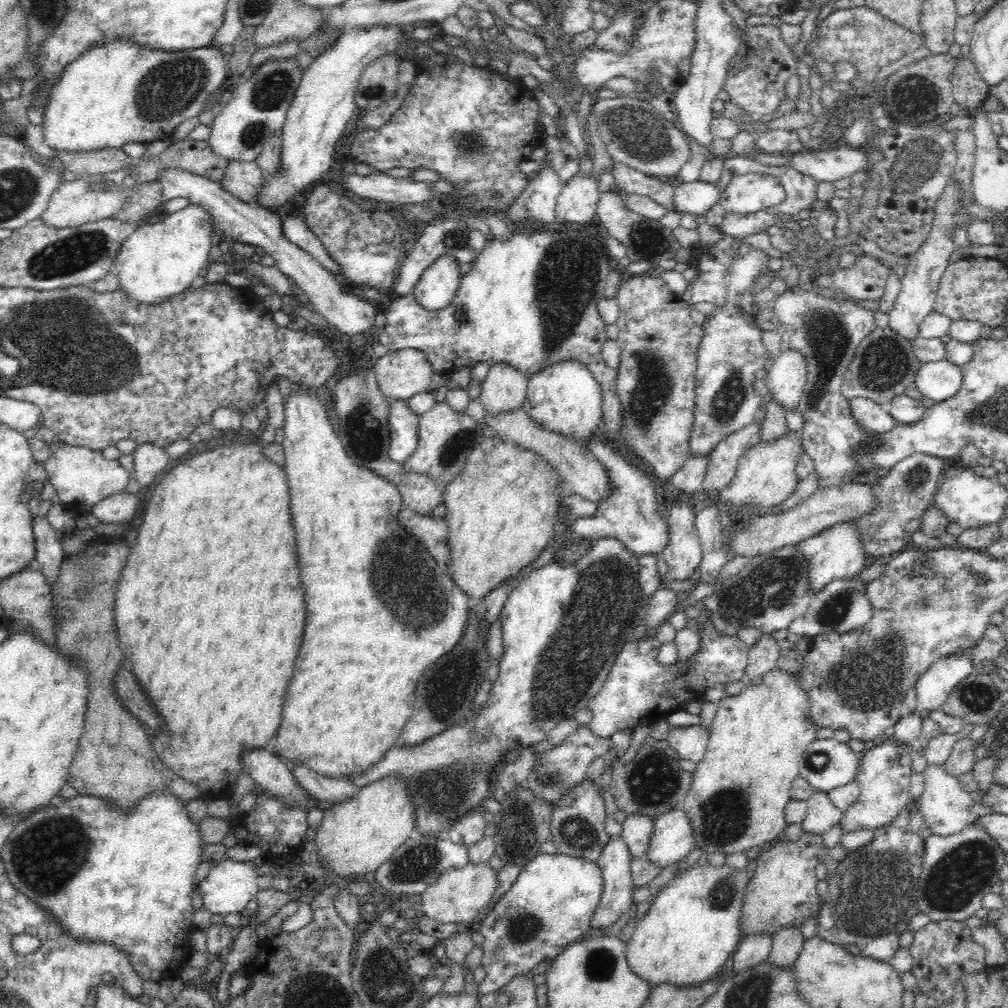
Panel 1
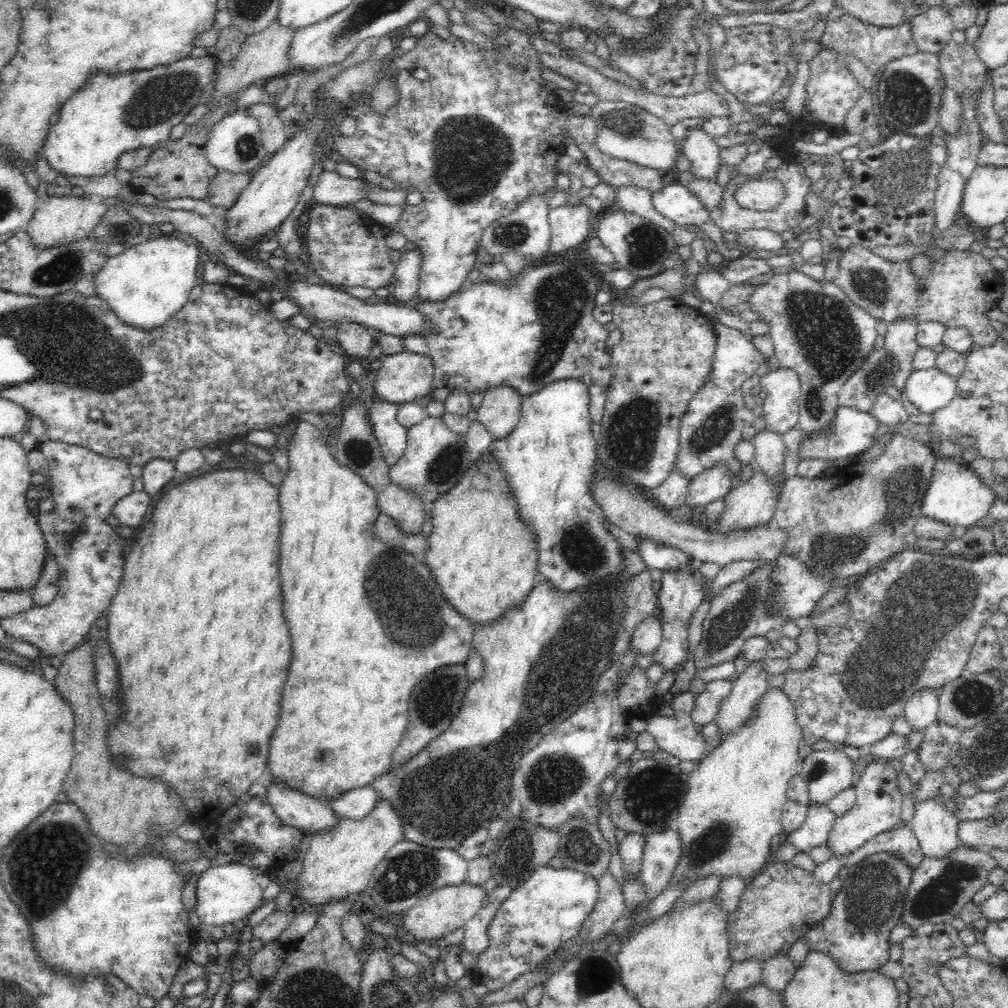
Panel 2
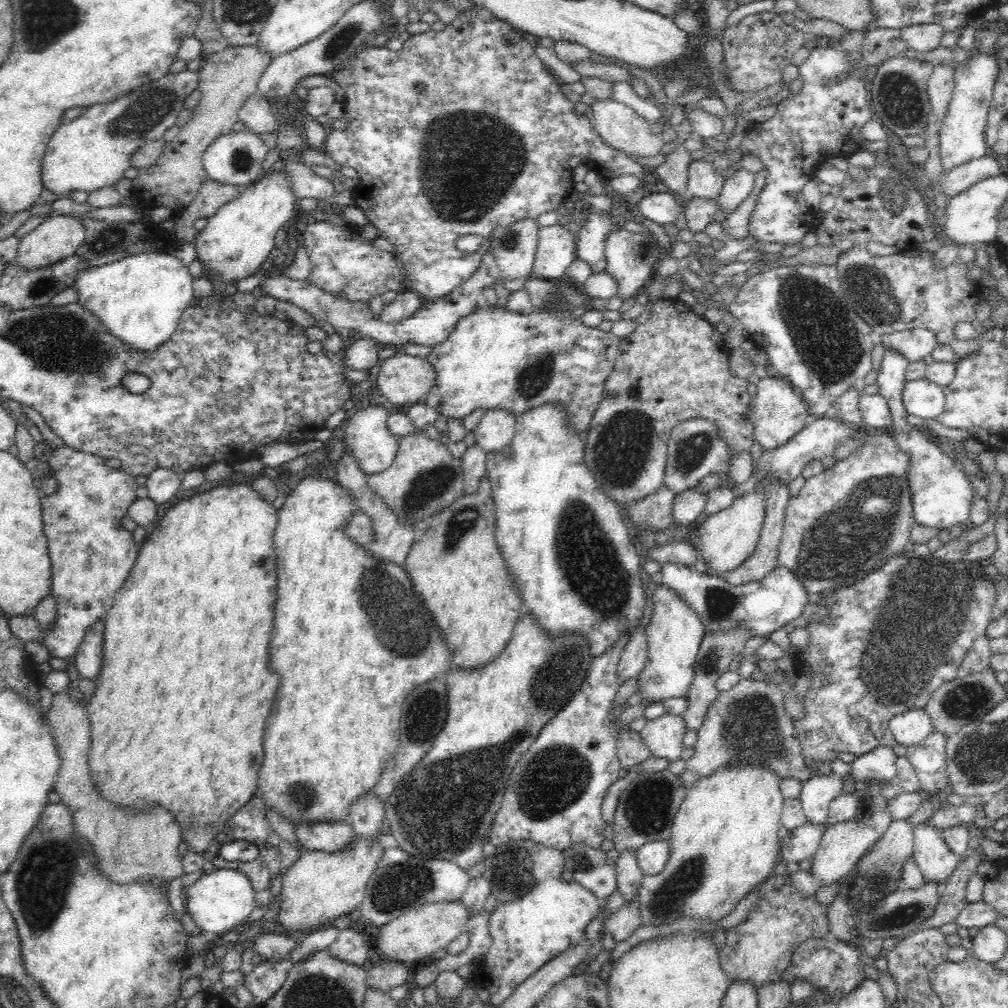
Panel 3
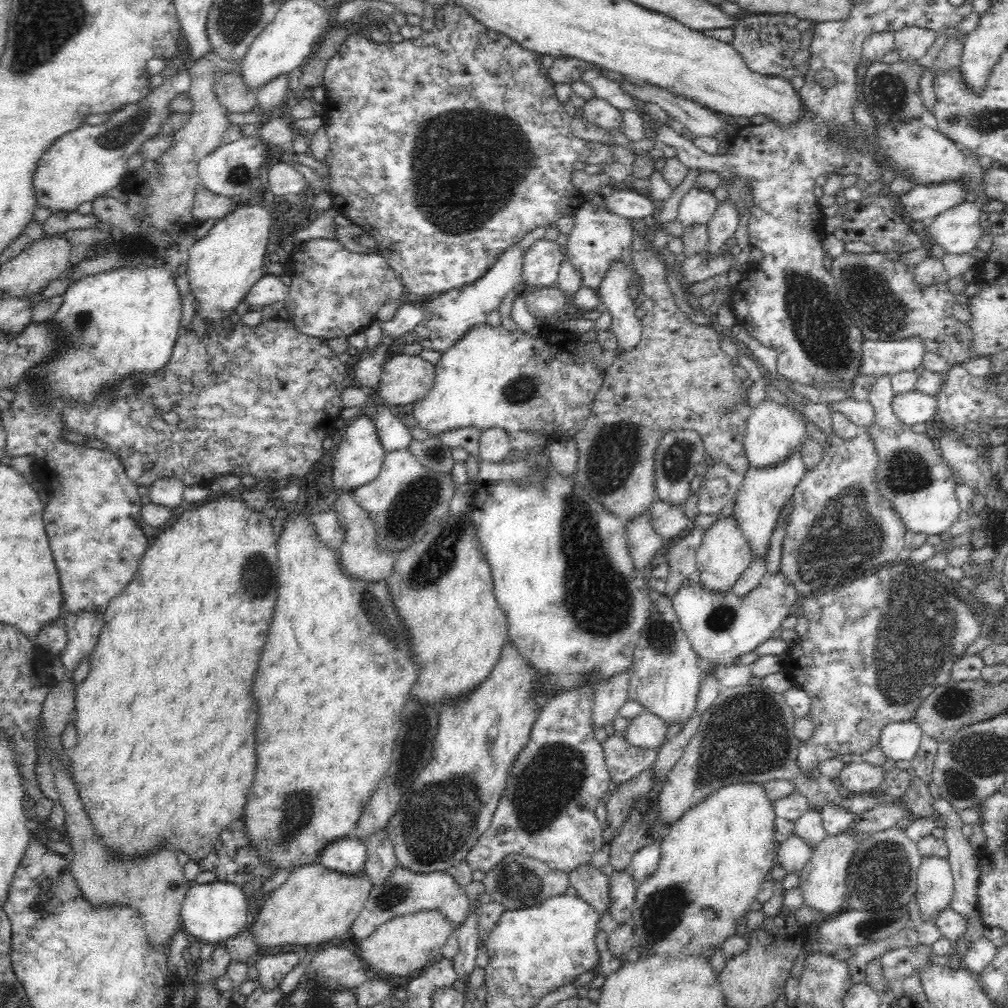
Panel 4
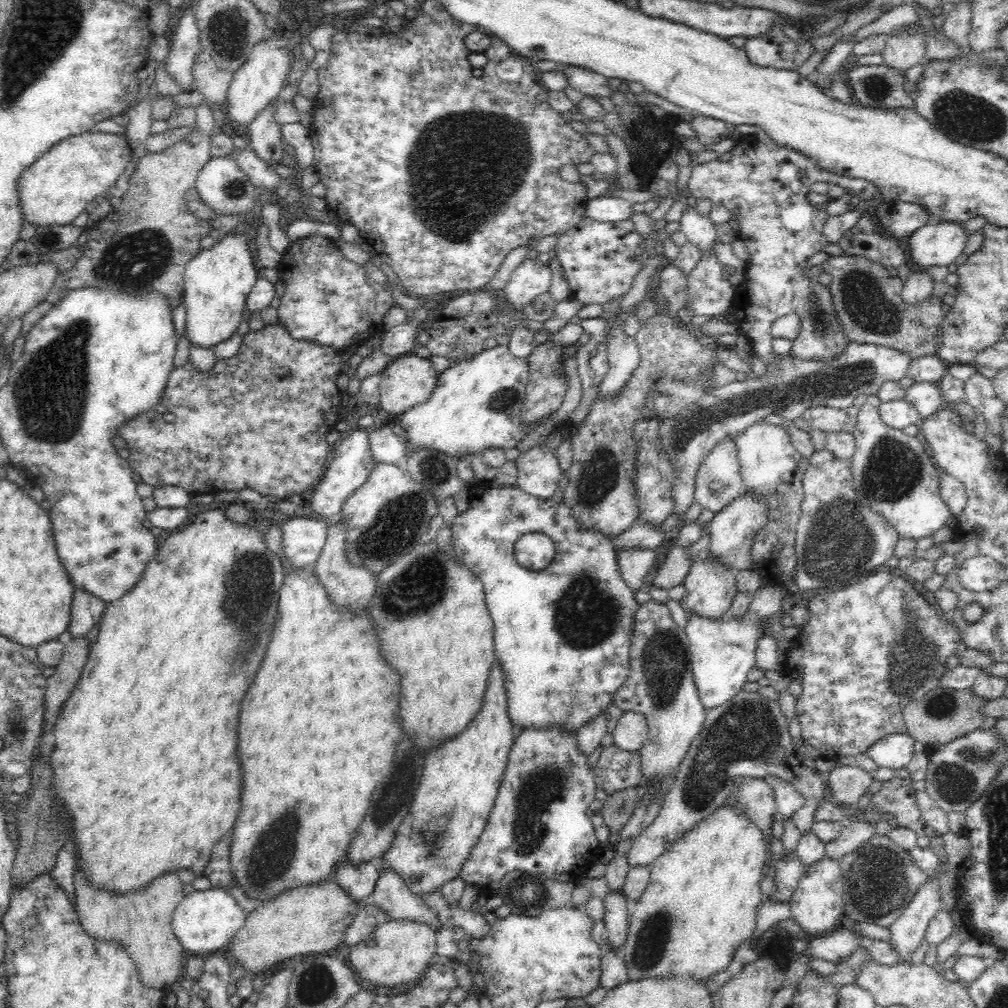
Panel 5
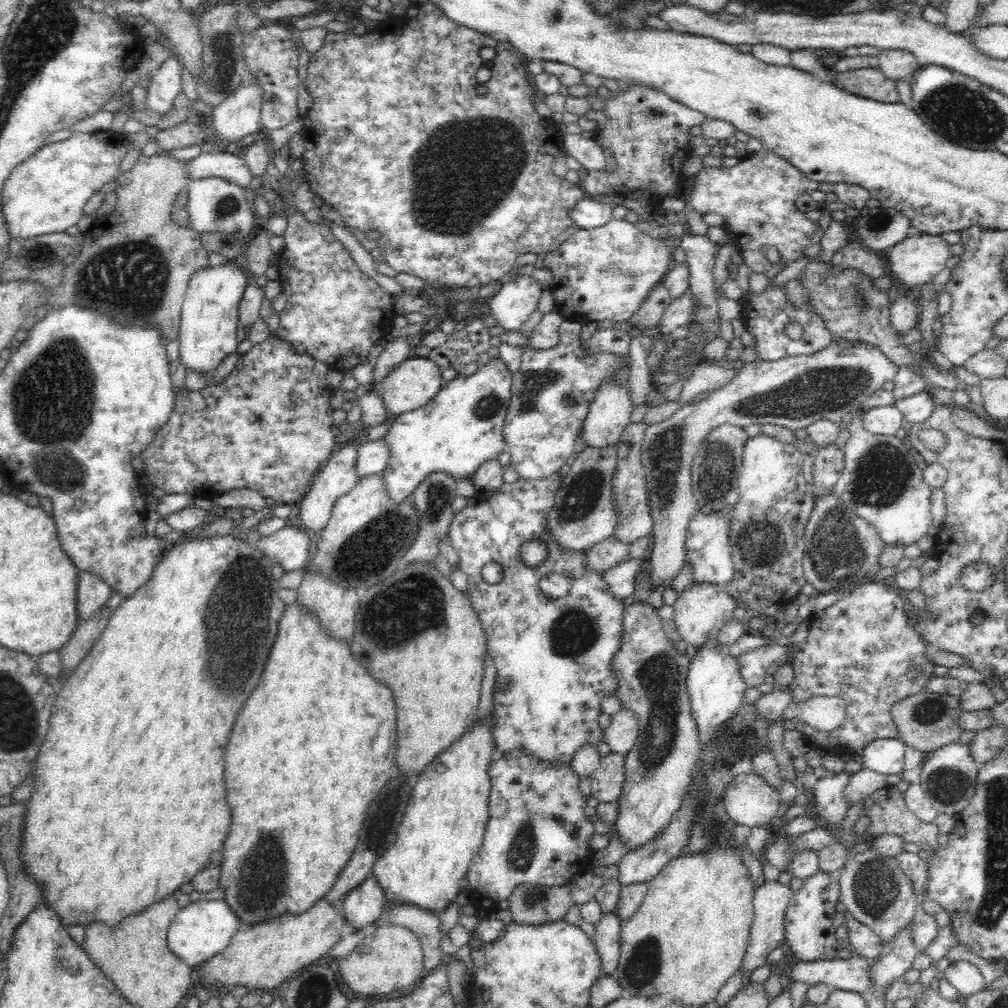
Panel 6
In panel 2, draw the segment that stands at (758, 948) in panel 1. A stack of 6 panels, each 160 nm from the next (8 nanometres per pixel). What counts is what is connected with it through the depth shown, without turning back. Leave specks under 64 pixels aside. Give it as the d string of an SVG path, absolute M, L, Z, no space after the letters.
M748 958L733 962L725 976L723 988L728 992L740 992L744 988L750 988L752 984L762 981L761 972L764 960Z

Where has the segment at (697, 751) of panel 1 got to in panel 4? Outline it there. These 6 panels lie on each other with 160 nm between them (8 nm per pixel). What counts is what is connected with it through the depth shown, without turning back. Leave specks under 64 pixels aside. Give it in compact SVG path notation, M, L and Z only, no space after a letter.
M644 711L631 718L623 737L628 743L644 750L660 750L666 744L667 727L665 720L657 714Z

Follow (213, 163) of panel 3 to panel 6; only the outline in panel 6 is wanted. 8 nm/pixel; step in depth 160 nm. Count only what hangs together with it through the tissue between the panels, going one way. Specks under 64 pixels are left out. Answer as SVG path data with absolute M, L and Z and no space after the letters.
M204 176L192 180L188 189L187 211L190 228L201 234L219 232L234 234L237 238L248 240L252 237L258 221L254 216L252 205L246 199L246 188L221 176Z

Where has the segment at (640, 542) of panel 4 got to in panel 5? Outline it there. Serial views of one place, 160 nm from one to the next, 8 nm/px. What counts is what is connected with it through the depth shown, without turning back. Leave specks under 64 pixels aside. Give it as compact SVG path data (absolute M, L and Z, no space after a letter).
M625 547L617 554L620 574L632 590L637 591L642 586L644 576L652 568L655 558L656 551L651 549L630 549L630 547Z

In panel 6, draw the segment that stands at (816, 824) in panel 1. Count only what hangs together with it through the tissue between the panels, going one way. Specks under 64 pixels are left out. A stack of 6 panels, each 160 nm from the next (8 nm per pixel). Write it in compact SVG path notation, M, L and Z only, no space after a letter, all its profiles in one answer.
M778 880L774 882L767 881L763 886L756 888L753 902L755 915L751 924L750 940L741 964L742 970L746 970L746 972L749 973L750 970L754 970L754 968L763 968L768 954L770 954L776 946L784 945L785 914L793 898L793 894L794 892L791 890L790 884L787 886Z

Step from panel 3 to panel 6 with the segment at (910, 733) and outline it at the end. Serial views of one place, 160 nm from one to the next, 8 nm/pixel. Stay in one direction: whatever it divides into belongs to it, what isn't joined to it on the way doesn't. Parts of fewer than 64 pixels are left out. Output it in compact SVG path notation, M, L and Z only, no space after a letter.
M884 738L866 745L858 757L864 768L884 774L902 773L906 754L906 745L897 738Z

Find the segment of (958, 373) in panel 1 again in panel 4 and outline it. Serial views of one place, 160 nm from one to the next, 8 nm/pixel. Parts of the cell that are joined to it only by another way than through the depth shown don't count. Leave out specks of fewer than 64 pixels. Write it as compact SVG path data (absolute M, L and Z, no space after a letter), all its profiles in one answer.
M914 388L908 392L895 394L892 411L904 424L914 426L937 417L938 400L935 396Z

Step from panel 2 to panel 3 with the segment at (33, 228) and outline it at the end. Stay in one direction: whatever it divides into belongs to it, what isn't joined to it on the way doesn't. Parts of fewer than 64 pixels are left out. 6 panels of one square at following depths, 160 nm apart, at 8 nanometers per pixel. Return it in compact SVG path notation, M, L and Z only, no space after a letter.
M50 212L46 218L20 239L16 255L16 263L24 269L38 269L43 266L54 265L72 256L84 242L86 229L81 223L81 216L68 216Z

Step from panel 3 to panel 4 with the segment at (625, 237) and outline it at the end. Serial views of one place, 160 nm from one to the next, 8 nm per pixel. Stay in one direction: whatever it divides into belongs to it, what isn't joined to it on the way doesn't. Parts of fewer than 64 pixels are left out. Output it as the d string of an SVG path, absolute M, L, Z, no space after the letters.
M614 261L598 288L602 303L613 316L609 329L616 334L618 346L623 352L635 348L640 343L643 332L641 320L634 315L636 306L628 295L634 276L636 271L633 264Z

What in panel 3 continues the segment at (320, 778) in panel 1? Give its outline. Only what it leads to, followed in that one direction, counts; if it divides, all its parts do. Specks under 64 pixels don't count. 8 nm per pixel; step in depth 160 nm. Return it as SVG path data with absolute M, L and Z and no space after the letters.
M373 790L356 798L348 810L348 821L360 835L376 836L380 824L385 824L385 802Z

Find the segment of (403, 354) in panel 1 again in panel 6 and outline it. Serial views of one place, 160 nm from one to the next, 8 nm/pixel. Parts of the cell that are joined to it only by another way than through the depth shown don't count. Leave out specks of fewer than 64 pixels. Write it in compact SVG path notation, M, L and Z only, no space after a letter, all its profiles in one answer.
M429 357L407 358L388 372L388 376L382 378L377 386L379 396L382 398L386 411L392 416L404 412L416 411L416 408L425 406L433 396L442 388L444 380L440 372L440 366Z

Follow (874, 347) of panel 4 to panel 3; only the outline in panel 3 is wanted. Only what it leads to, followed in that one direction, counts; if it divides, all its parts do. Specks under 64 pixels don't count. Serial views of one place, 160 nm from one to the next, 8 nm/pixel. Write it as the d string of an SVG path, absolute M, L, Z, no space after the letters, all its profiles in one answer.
M923 327L882 335L876 339L882 341L885 348L901 352L910 362L922 360L931 354L938 344L936 335Z

